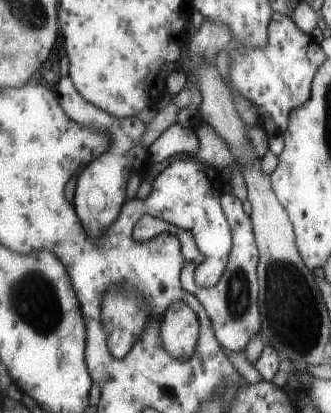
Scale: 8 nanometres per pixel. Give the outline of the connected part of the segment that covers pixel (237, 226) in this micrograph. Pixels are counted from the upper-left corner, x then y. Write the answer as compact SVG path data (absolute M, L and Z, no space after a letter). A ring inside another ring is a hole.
M222 192L219 194L219 203L231 232L231 249L224 272L222 272L214 286L202 288L193 281L194 269L200 264L202 256L194 244L194 236L188 231L164 222L159 218L142 215L137 220L136 226L133 227L132 235L135 241L142 241L143 243L160 233L168 233L176 238L178 245L180 245L182 258L180 270L181 287L187 293L195 296L202 308L205 308L209 320L212 322L214 336L220 342L222 350L240 352L248 344L248 340L258 330L261 330L261 312L258 312L257 303L258 284L256 284L256 274L254 274L254 266L256 266L256 260L260 258L260 253L254 246L255 238L252 238L253 226L250 226L250 218L242 212L243 206L240 206L240 200L232 193L226 194Z

